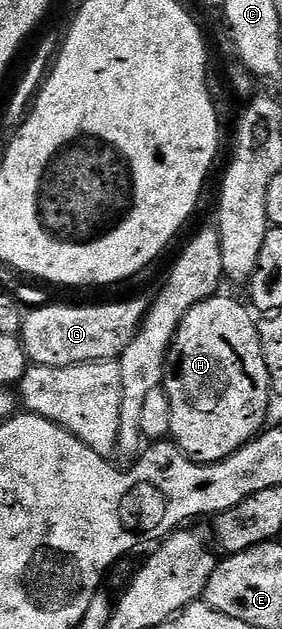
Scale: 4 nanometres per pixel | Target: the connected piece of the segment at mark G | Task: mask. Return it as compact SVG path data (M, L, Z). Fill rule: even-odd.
M139 299L128 303L95 303L92 307L70 307L67 303L39 307L23 315L23 349L28 360L37 367L72 367L102 359L115 361L129 341L133 341L147 308L148 304Z

